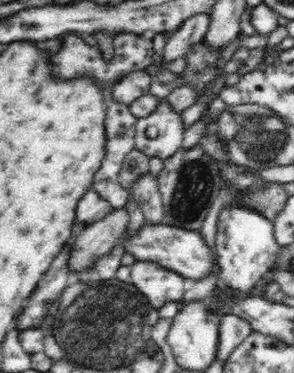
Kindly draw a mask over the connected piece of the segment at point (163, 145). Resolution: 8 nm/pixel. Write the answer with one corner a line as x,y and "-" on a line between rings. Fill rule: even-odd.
165,99
152,114
136,120
134,134
135,148
148,158
161,158
163,161
175,157
182,144
185,128
181,112
178,114

